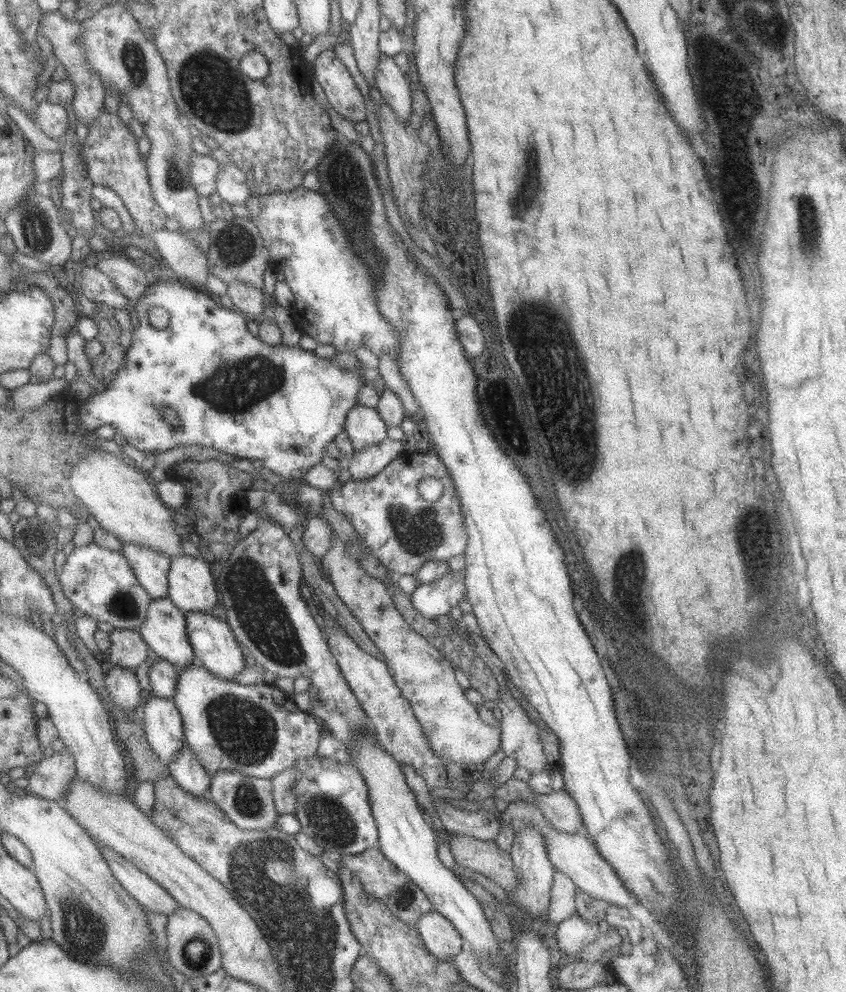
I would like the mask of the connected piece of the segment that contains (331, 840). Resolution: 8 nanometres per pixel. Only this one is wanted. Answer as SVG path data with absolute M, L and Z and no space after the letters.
M325 756L315 757L315 762L309 759L309 766L302 770L303 776L297 780L295 795L297 795L297 808L295 816L301 821L302 832L311 837L314 842L324 851L336 851L341 856L349 854L363 854L370 848L379 847L380 830L377 819L374 817L370 803L368 784L360 770L353 766L353 763L341 764L333 758Z

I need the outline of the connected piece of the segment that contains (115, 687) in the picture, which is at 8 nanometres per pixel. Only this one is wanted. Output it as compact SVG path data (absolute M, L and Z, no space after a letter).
M119 666L109 667L106 683L114 702L127 713L143 707L141 703L143 690L141 690L141 684L139 684L135 670Z

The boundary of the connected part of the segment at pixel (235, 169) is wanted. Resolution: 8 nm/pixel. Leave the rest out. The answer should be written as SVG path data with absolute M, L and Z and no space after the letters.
M234 161L222 166L217 193L223 201L233 206L235 204L245 206L247 201L255 195L249 186L247 173L241 170Z

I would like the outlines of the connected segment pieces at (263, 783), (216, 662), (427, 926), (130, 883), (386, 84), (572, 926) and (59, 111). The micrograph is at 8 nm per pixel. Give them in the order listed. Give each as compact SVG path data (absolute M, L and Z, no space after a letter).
M222 770L212 778L210 798L243 830L263 830L276 826L281 816L274 799L273 782L267 778L247 776L234 770Z
M193 611L186 613L188 620L189 638L191 639L198 661L205 665L218 677L232 680L232 678L246 669L246 657L243 648L239 646L233 627L227 620L223 621L210 612Z
M433 910L424 914L417 924L430 954L448 960L461 954L466 942L460 931L444 914Z
M97 843L117 880L145 908L167 917L171 916L179 908L178 900L175 900L156 879L149 876L145 871L139 870L127 858L123 858L119 852L111 850L110 846Z
M381 55L377 73L377 88L382 98L390 104L401 121L407 124L414 115L415 85L401 67L395 64L393 56Z
M577 913L557 926L556 940L564 960L578 959L581 950L596 939L597 924L579 917Z
M47 100L40 102L40 108L36 114L31 115L31 119L51 139L67 134L71 120L65 106Z

